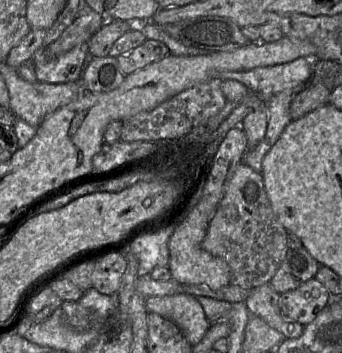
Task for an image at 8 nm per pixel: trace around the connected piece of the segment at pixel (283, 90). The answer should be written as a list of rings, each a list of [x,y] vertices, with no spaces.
[[[298,58],[289,63],[257,67],[247,71],[226,71],[219,75],[221,80],[231,79],[244,84],[250,92],[262,99],[267,105],[268,125],[264,139],[255,147],[247,151],[243,162],[251,169],[261,172],[264,156],[277,142],[286,126],[292,121],[290,105],[293,98],[309,82],[312,76],[313,60],[311,58]]]

